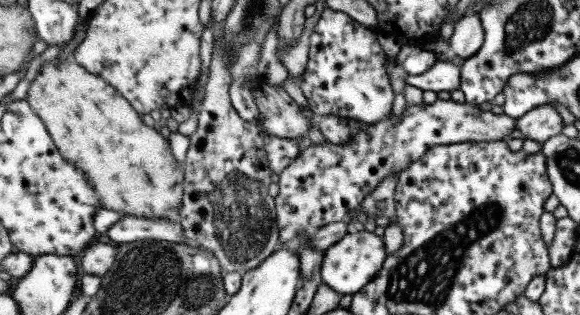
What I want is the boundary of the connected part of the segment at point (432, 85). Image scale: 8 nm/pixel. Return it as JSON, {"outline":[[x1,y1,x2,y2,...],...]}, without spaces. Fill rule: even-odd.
{"outline":[[442,58,436,61,426,72,422,74,409,74,405,78,405,84,417,86,423,91,432,90,432,92,452,92,460,88,461,72,458,66,451,63,450,58]]}

